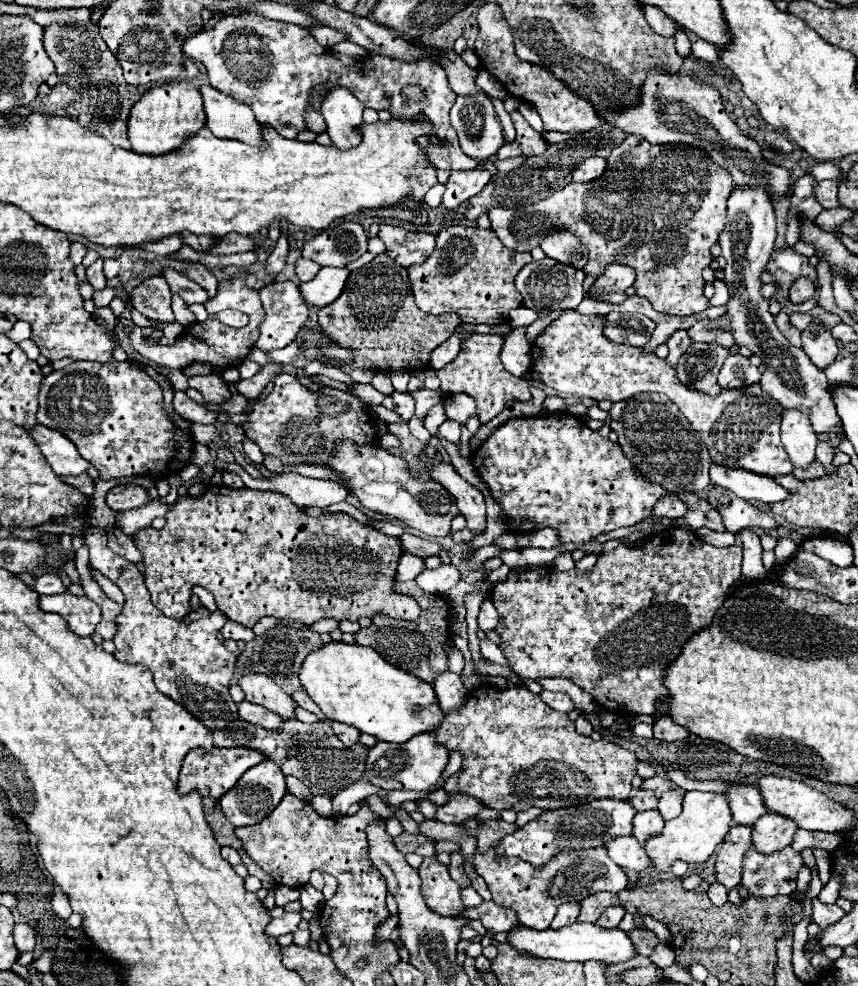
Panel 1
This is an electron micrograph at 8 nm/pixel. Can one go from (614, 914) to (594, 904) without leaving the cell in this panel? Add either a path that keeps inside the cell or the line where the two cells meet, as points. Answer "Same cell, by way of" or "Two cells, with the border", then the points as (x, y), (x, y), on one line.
Two cells, with the border (595, 924), (597, 922), (597, 919), (599, 919), (599, 917), (605, 912), (605, 909), (607, 907), (610, 907), (612, 904), (621, 905)

